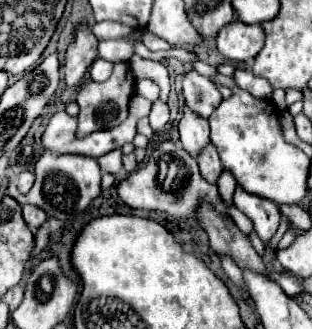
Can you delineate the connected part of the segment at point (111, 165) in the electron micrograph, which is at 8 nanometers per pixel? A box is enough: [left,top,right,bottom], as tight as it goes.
[98,149,124,177]

